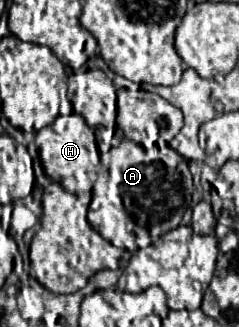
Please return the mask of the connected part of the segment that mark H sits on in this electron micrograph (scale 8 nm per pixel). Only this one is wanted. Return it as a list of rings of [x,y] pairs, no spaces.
[[[74,113],[68,117],[56,117],[52,125],[40,129],[34,142],[38,157],[42,159],[44,171],[51,183],[60,183],[72,195],[90,193],[91,202],[92,188],[98,177],[102,159],[102,153],[97,148],[94,129],[86,125],[86,121],[80,115]]]

